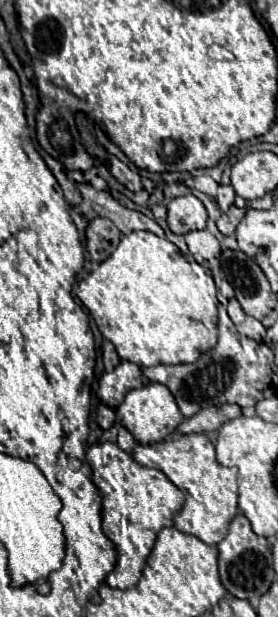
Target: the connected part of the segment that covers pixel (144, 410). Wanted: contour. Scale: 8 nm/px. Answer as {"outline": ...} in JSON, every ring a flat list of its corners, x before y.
{"outline":[[146,383,138,389,128,391,124,401,118,405,116,413,122,421,122,425,134,435,134,439,138,443,156,443,156,441,166,439,184,419,184,415,180,413,176,401,174,401,174,395,162,383]]}

